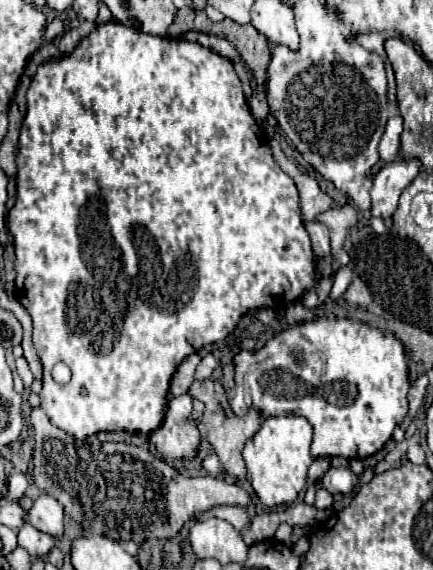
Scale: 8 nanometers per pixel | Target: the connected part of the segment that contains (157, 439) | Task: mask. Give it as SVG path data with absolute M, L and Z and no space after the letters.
M189 394L175 396L167 404L167 414L163 424L151 432L151 442L157 450L167 458L193 458L193 454L201 448L197 438L197 424L187 422L193 408L193 400Z

